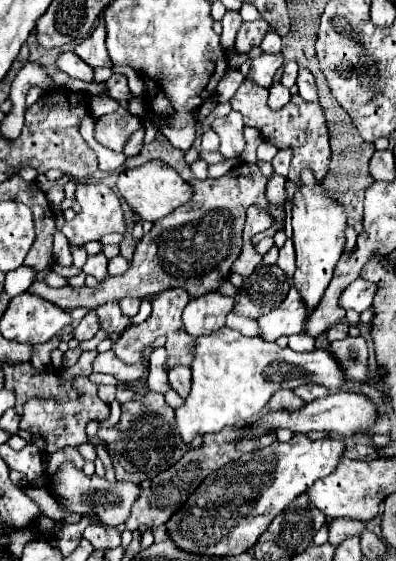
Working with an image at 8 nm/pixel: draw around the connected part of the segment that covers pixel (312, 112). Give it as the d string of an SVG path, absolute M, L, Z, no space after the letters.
M245 81L237 89L235 97L231 99L231 105L235 111L239 111L243 115L245 127L255 127L263 135L265 141L277 145L279 149L293 147L295 155L293 155L291 167L289 167L289 175L287 175L287 179L291 183L299 185L299 173L303 169L311 169L315 173L317 181L323 181L323 177L327 175L327 169L329 169L331 151L329 151L329 133L327 133L321 105L307 103L299 95L295 95L281 111L271 111L267 105L267 97L269 97L269 91L265 87L253 85L253 81Z

